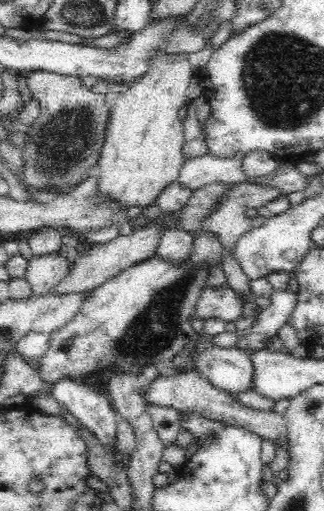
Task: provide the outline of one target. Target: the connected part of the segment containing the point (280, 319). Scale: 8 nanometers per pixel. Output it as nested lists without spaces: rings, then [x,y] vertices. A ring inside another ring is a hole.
[[[274,290],[269,297],[270,305],[260,310],[257,321],[247,329],[245,337],[237,342],[237,347],[244,350],[264,349],[264,340],[270,334],[277,334],[278,330],[286,324],[288,317],[296,309],[298,292],[287,290]]]

